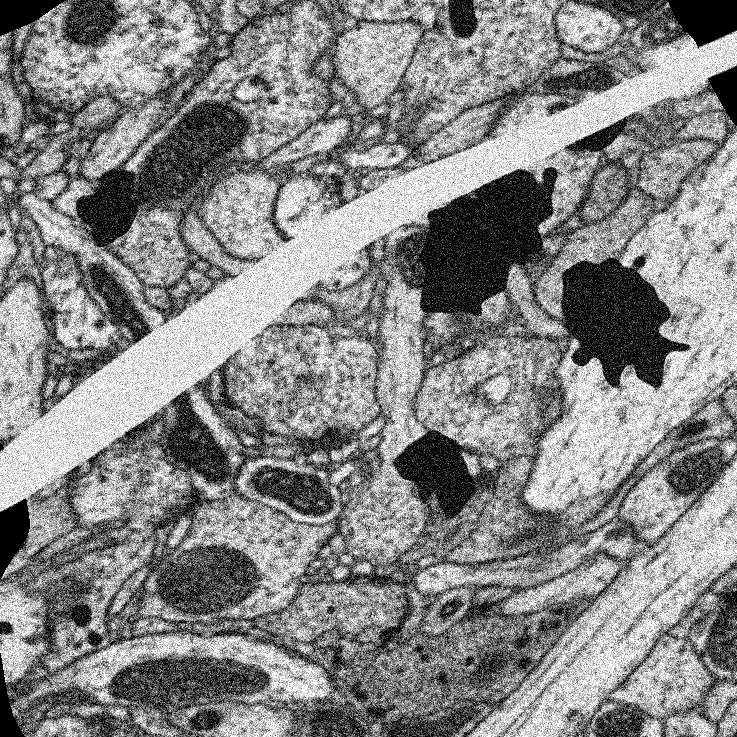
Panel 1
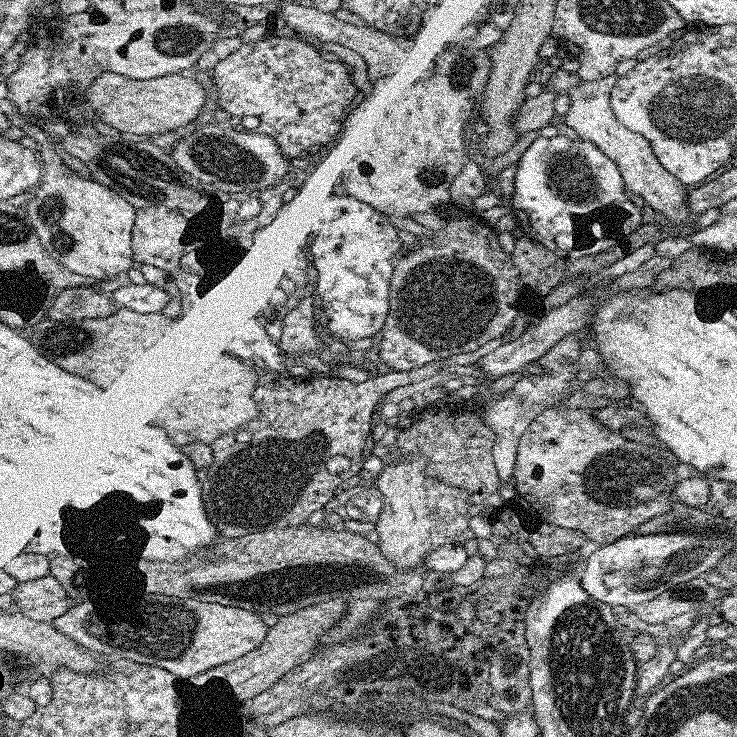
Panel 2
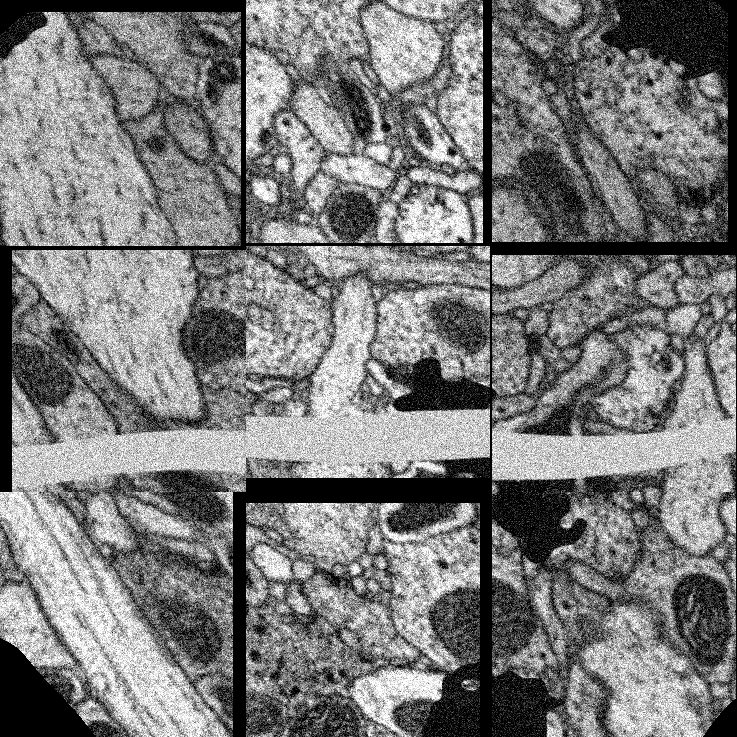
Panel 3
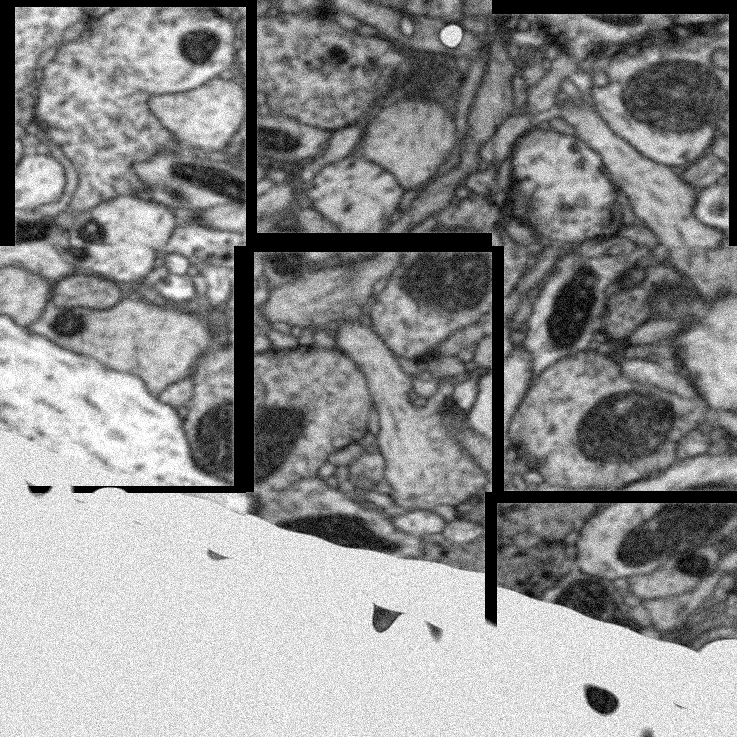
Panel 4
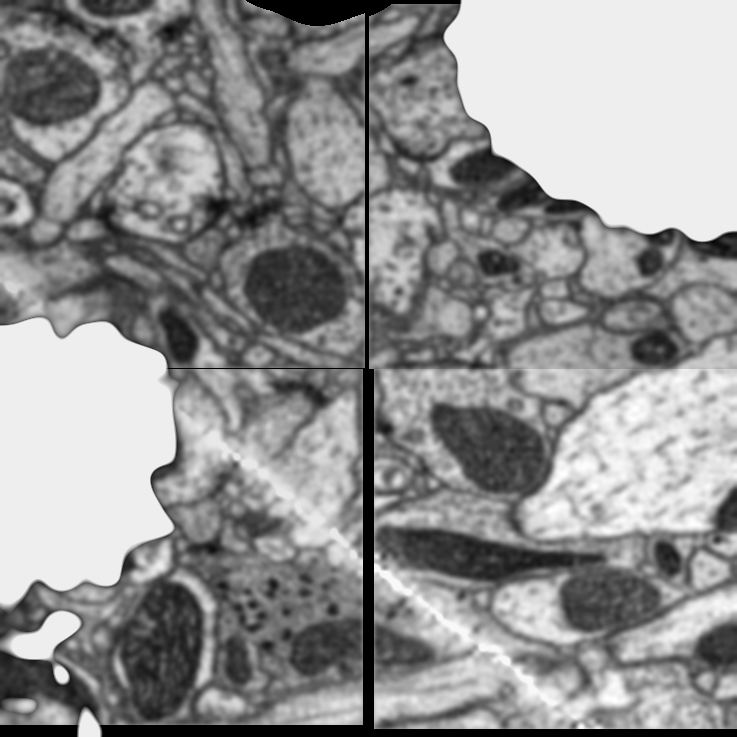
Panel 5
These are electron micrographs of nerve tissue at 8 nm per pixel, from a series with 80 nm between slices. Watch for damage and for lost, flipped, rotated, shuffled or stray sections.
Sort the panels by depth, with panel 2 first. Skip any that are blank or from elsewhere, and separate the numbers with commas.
2, 5, 4, 3, 1

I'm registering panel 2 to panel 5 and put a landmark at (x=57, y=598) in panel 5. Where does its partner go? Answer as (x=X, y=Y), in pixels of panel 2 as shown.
(x=694, y=619)

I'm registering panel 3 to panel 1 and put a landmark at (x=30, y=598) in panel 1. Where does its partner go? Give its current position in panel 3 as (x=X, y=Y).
(x=650, y=681)

